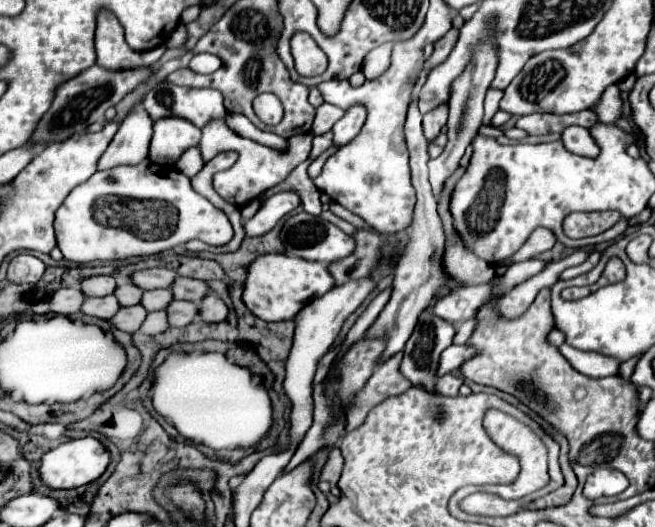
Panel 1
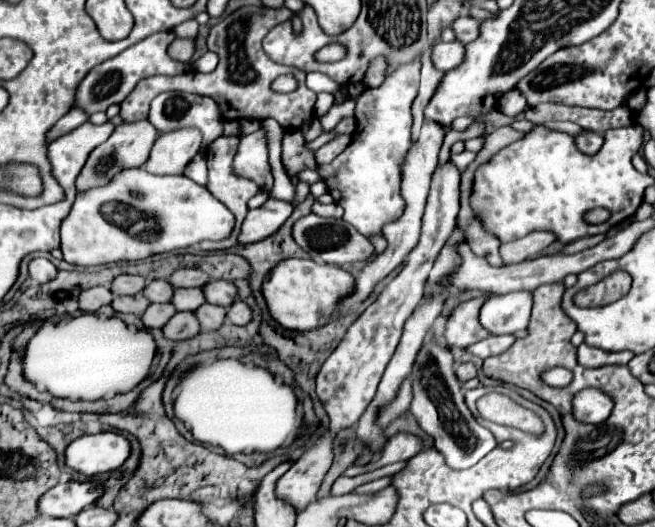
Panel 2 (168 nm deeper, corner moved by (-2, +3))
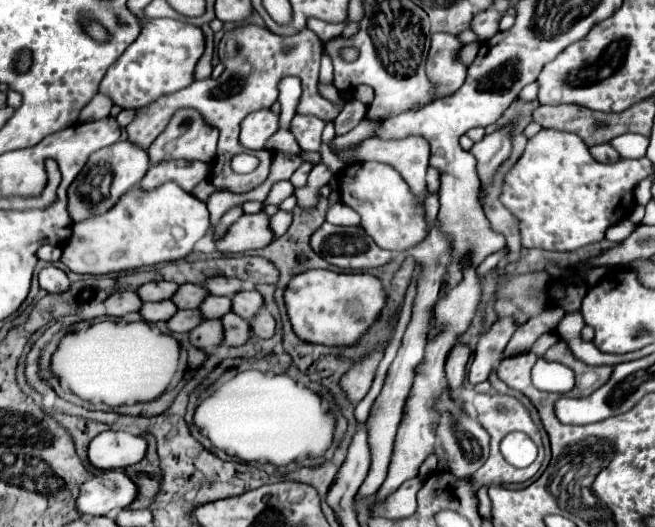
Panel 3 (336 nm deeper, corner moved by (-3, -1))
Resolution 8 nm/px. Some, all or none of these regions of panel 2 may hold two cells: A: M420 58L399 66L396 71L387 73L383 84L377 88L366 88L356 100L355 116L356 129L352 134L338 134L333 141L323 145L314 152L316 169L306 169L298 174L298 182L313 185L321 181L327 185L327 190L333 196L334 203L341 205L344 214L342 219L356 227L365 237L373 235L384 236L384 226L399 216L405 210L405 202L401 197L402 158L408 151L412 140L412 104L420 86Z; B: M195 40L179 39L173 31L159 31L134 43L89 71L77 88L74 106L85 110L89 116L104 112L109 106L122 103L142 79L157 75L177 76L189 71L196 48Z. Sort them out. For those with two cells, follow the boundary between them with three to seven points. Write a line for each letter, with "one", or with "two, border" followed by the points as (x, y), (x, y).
A: two, border (352, 134), (350, 142), (333, 160), (324, 165), (316, 166)
B: two, border (177, 37), (168, 47), (167, 52), (189, 65)

